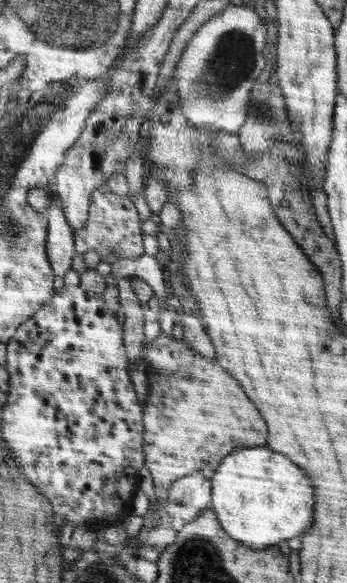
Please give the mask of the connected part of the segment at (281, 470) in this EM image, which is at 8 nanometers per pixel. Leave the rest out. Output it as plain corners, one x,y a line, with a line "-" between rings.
246,447
234,451
221,460
219,468
215,470
211,481
210,508
217,515
217,520
227,535
232,539
252,547
264,549
268,545
276,545
284,539
302,535
312,523
312,505
314,505
314,491
306,473
286,459
280,453
274,453
266,447

